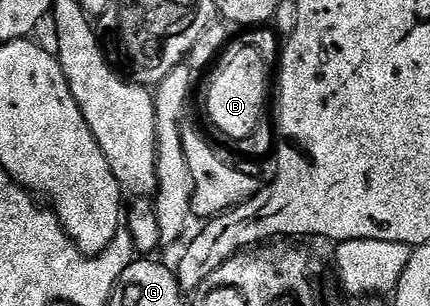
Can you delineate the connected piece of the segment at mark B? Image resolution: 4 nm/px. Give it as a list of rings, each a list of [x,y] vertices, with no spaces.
[[[238,40],[232,41],[219,55],[210,74],[211,83],[207,86],[207,114],[211,117],[212,124],[227,138],[246,140],[253,128],[257,128],[264,121],[263,105],[267,102],[267,62],[263,59],[262,52],[255,46],[246,46]]]

